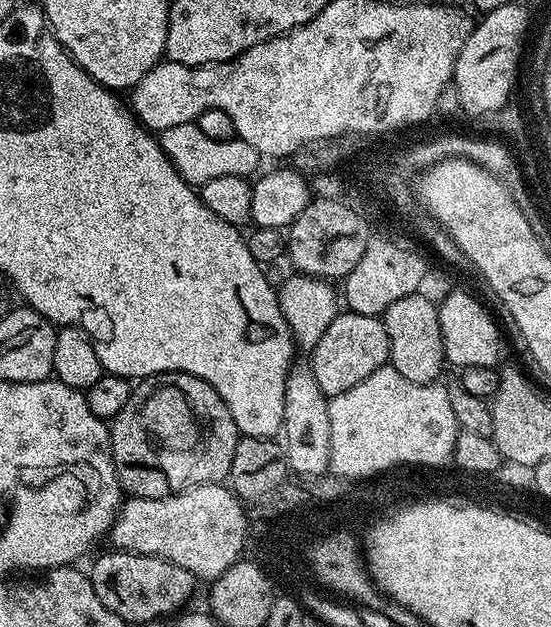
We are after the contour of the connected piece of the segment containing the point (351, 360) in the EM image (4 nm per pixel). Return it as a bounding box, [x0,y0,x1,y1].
[311,312,389,398]

